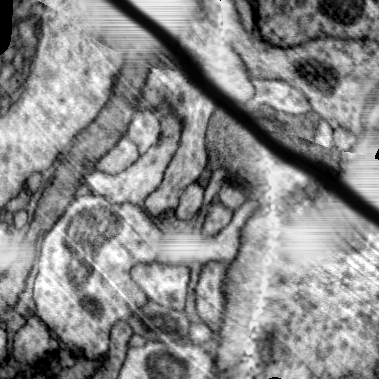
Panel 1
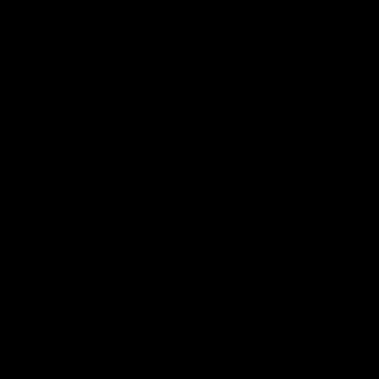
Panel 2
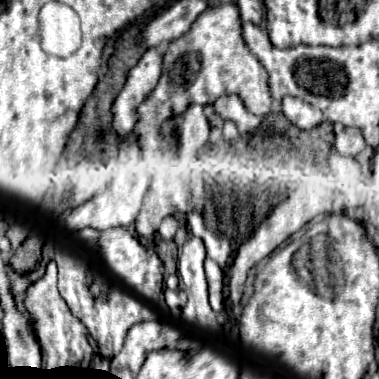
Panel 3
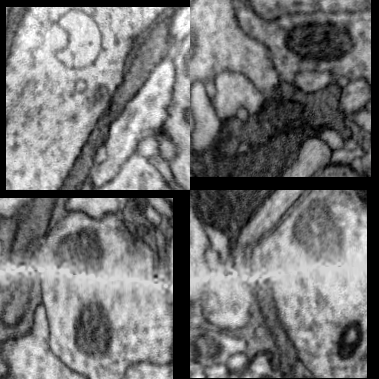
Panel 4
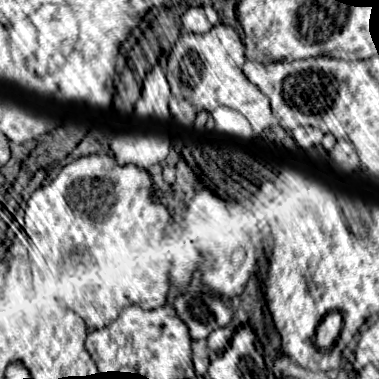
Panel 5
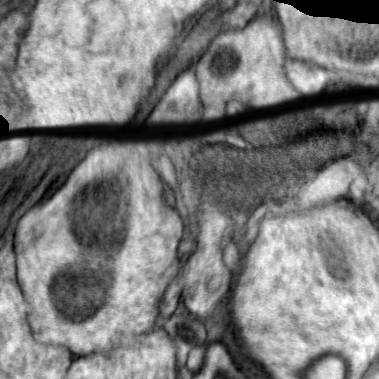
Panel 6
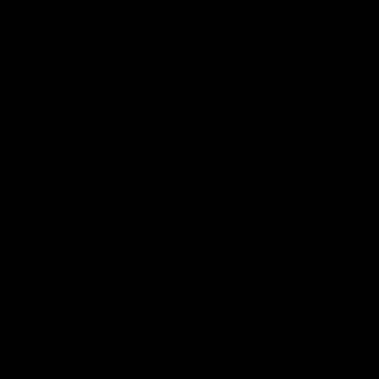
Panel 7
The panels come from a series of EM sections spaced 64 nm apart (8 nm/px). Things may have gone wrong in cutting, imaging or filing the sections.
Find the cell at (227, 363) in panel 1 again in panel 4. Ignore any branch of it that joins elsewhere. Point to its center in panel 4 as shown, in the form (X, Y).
(313, 155)

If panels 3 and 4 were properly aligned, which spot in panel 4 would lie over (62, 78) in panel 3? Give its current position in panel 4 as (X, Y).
(80, 83)

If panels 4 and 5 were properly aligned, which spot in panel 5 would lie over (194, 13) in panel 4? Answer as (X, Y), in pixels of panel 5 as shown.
(204, 46)

